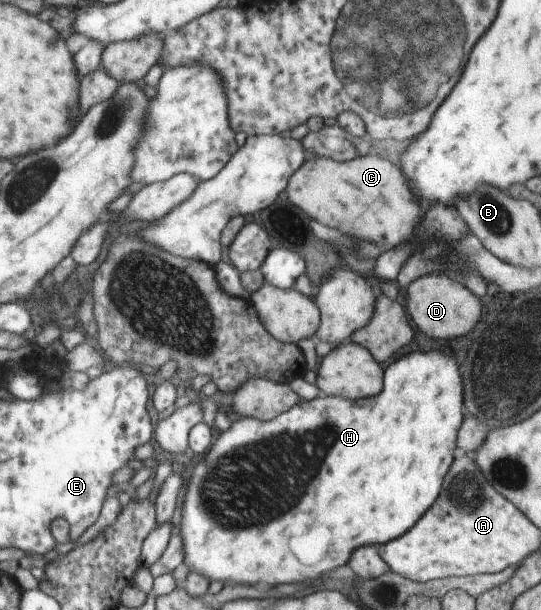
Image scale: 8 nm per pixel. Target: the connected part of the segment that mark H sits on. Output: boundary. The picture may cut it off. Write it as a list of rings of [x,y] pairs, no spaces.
[[[430,351],[430,353],[412,353],[412,355],[406,355],[402,357],[400,361],[394,361],[386,373],[383,375],[384,389],[380,395],[376,397],[370,397],[370,399],[350,400],[348,398],[341,398],[340,396],[324,396],[320,395],[313,400],[302,400],[296,404],[292,409],[286,410],[284,413],[277,415],[274,419],[268,421],[262,421],[258,418],[242,416],[237,421],[231,423],[230,427],[223,431],[216,437],[216,441],[209,447],[209,450],[205,453],[205,456],[194,467],[189,482],[187,483],[184,500],[182,503],[181,511],[181,526],[177,526],[179,529],[178,535],[183,541],[184,555],[183,562],[188,566],[188,571],[200,574],[207,579],[210,584],[212,581],[222,581],[224,586],[232,585],[258,585],[258,583],[264,583],[264,585],[270,585],[270,587],[276,587],[276,585],[284,585],[284,583],[302,583],[302,581],[314,581],[318,579],[320,575],[348,563],[348,555],[352,555],[352,551],[356,547],[362,547],[364,543],[366,545],[382,545],[386,541],[392,541],[396,537],[400,537],[404,531],[408,531],[410,527],[414,527],[414,523],[426,513],[426,509],[430,509],[430,505],[436,501],[438,493],[440,493],[440,487],[442,487],[442,481],[444,481],[444,475],[448,473],[450,465],[452,465],[452,451],[454,451],[454,445],[456,445],[456,433],[458,433],[458,427],[462,423],[462,381],[460,381],[460,373],[458,373],[458,367],[456,367],[456,361],[450,357],[444,357],[442,353],[438,351]]]

